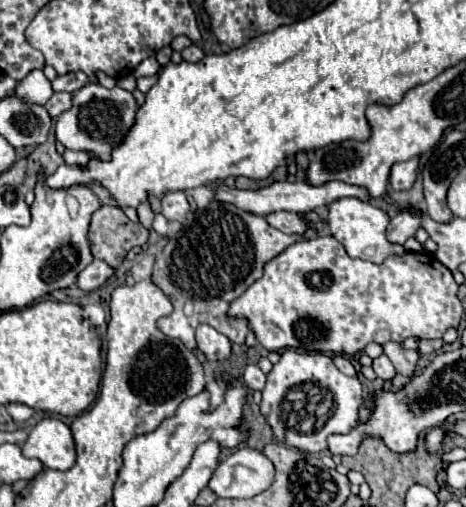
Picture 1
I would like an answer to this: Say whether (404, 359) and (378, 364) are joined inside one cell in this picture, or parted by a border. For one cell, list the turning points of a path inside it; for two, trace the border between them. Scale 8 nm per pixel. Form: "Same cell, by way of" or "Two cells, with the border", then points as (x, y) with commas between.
Two cells, with the border (384, 354), (388, 356), (390, 362), (392, 362), (394, 368), (397, 370), (397, 373)

